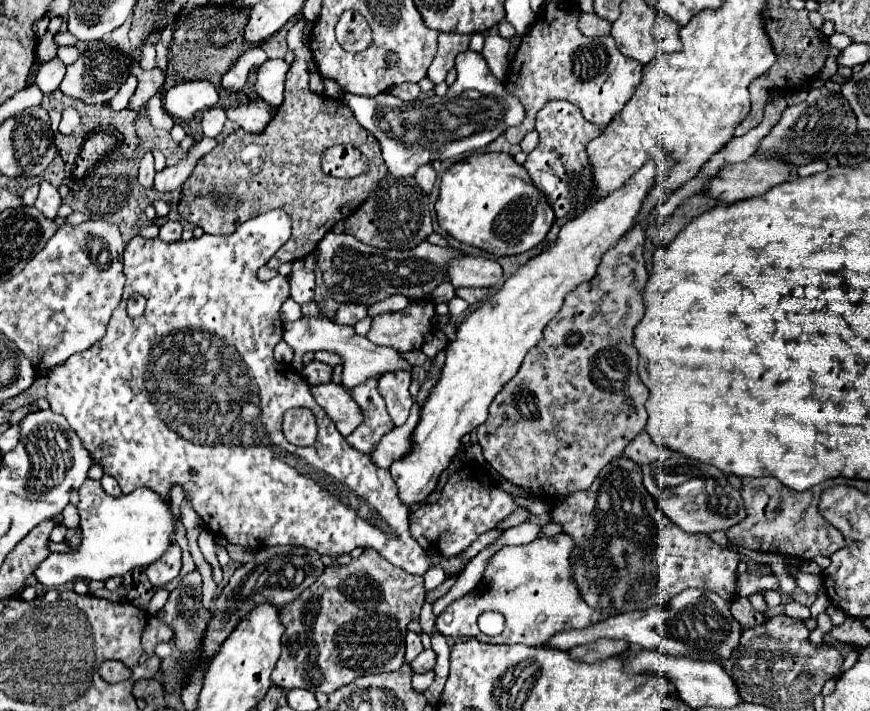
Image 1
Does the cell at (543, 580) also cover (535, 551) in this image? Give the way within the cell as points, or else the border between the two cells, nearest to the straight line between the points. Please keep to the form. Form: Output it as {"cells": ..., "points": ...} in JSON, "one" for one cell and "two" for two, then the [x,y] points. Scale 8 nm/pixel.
{"cells":"one","points":[[538,566]]}

